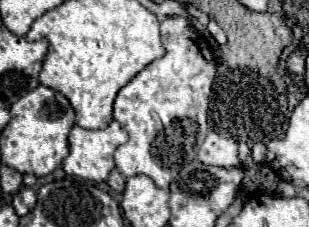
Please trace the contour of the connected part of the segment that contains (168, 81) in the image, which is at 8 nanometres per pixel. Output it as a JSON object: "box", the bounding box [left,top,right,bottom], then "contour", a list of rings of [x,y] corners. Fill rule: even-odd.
{"box":[114,17,216,189],"contour":[[[164,17],[160,21],[160,35],[166,55],[142,69],[115,98],[114,120],[124,123],[130,139],[116,149],[114,161],[124,177],[142,173],[166,189],[178,171],[196,159],[196,135],[200,123],[208,121],[216,59],[210,45],[186,17]]]}

